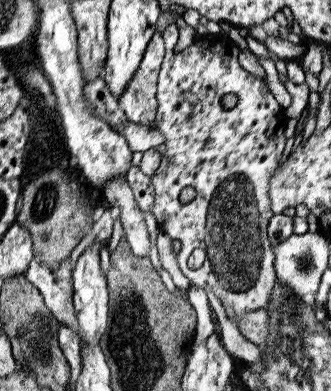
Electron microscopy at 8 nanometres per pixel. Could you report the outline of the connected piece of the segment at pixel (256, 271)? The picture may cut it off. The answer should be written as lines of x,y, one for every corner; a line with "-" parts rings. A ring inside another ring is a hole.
172,23
162,33
162,39
164,39
166,53
164,53
164,61
162,61
158,85
156,85
158,111
156,111
154,127
162,131
162,135
166,137
164,141
166,149
162,153
160,167
150,177
152,187
154,187
154,205
150,211
156,217
158,227
170,239
180,241
178,269
182,271
182,275
194,287
198,285
206,295
210,293
212,297
220,299
224,311
230,317
242,319
242,315
266,309
270,305
272,291
278,283
276,273
274,273
274,259
276,259
274,247
266,237
268,219
274,215
270,211
270,201
268,201
268,179
272,171
276,169
278,159
284,151
284,145
286,145
284,129
286,129
286,121
290,119
284,115
284,109
272,97
266,83
246,73
240,67
238,63
240,49
228,37
204,35
196,39
190,47
182,51
174,51
174,45
178,41
178,27
176,23
-
230,93
238,95
240,103
232,109
224,109
220,105
220,99
-
184,187
196,189
196,197
190,203
178,201
180,189
-
194,249
204,249
206,261
198,269
188,269
186,261

